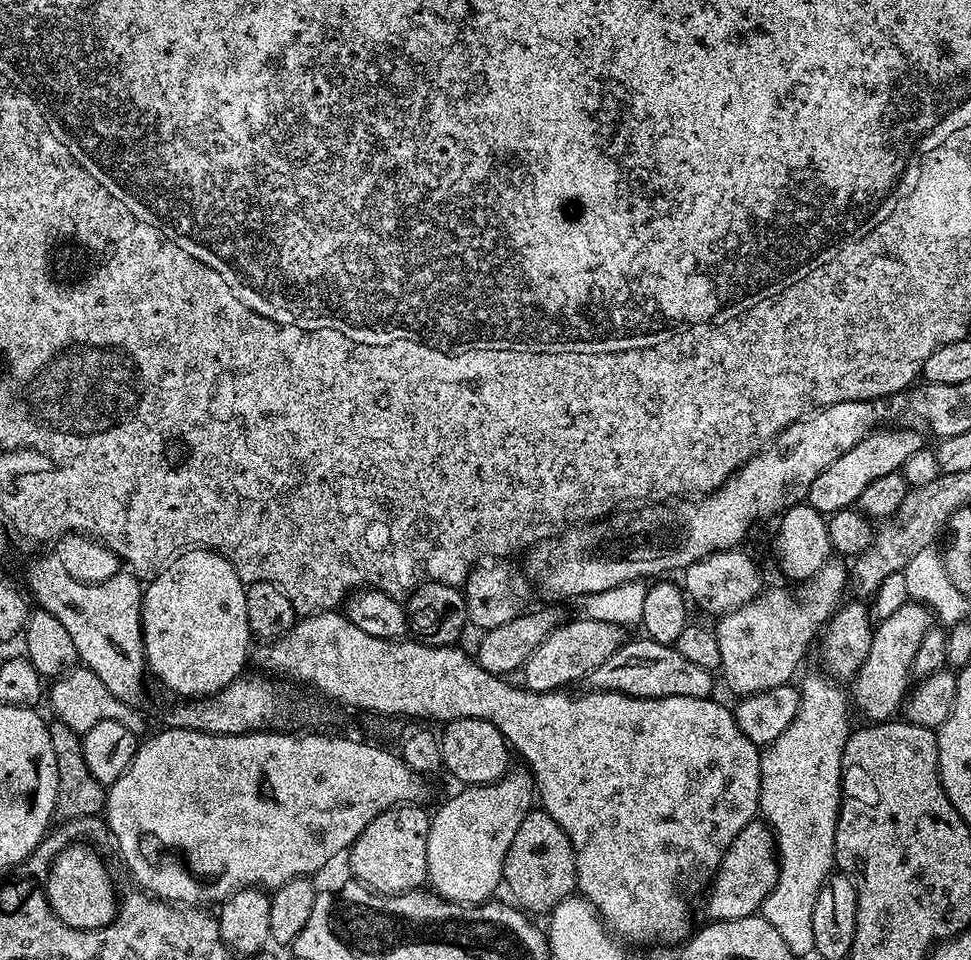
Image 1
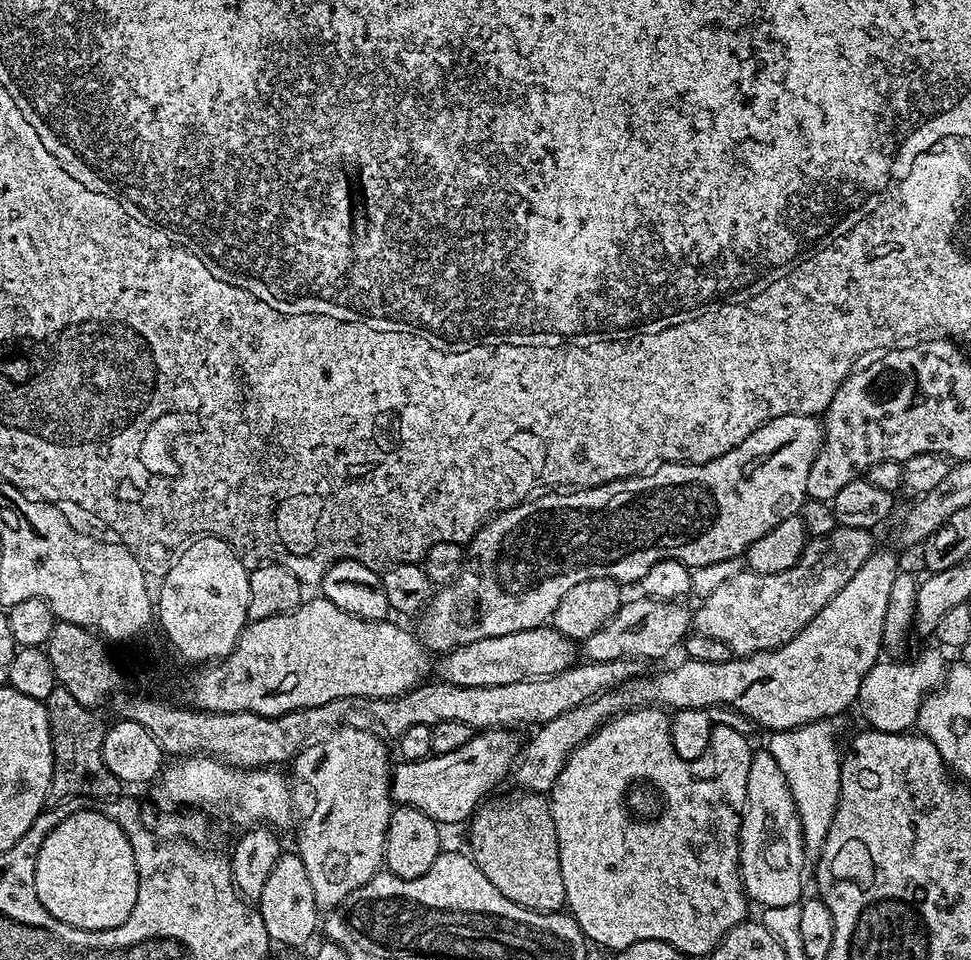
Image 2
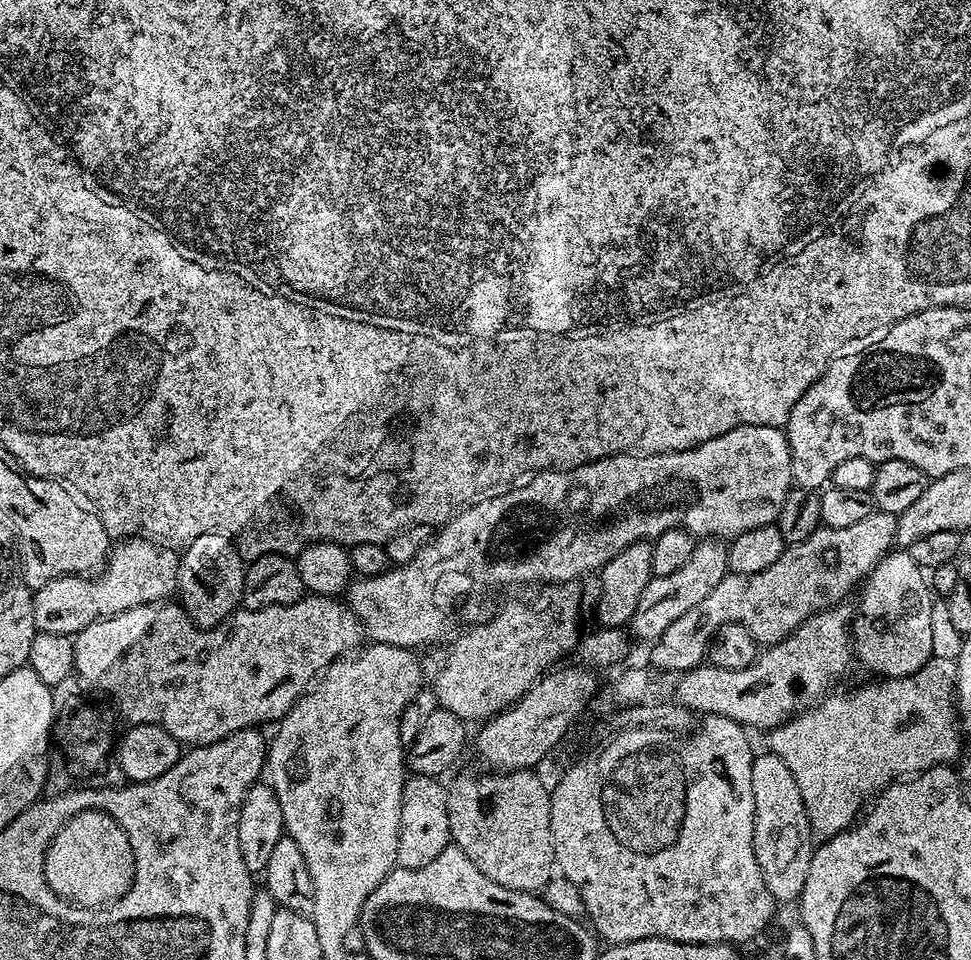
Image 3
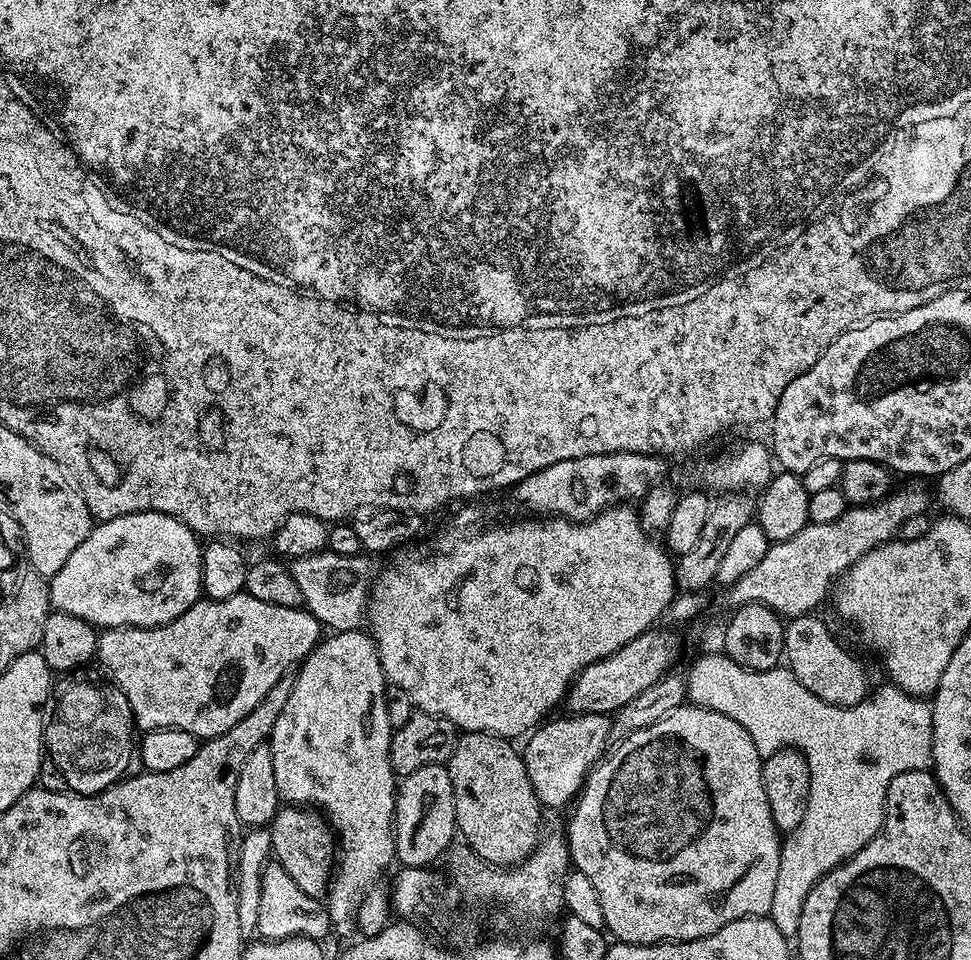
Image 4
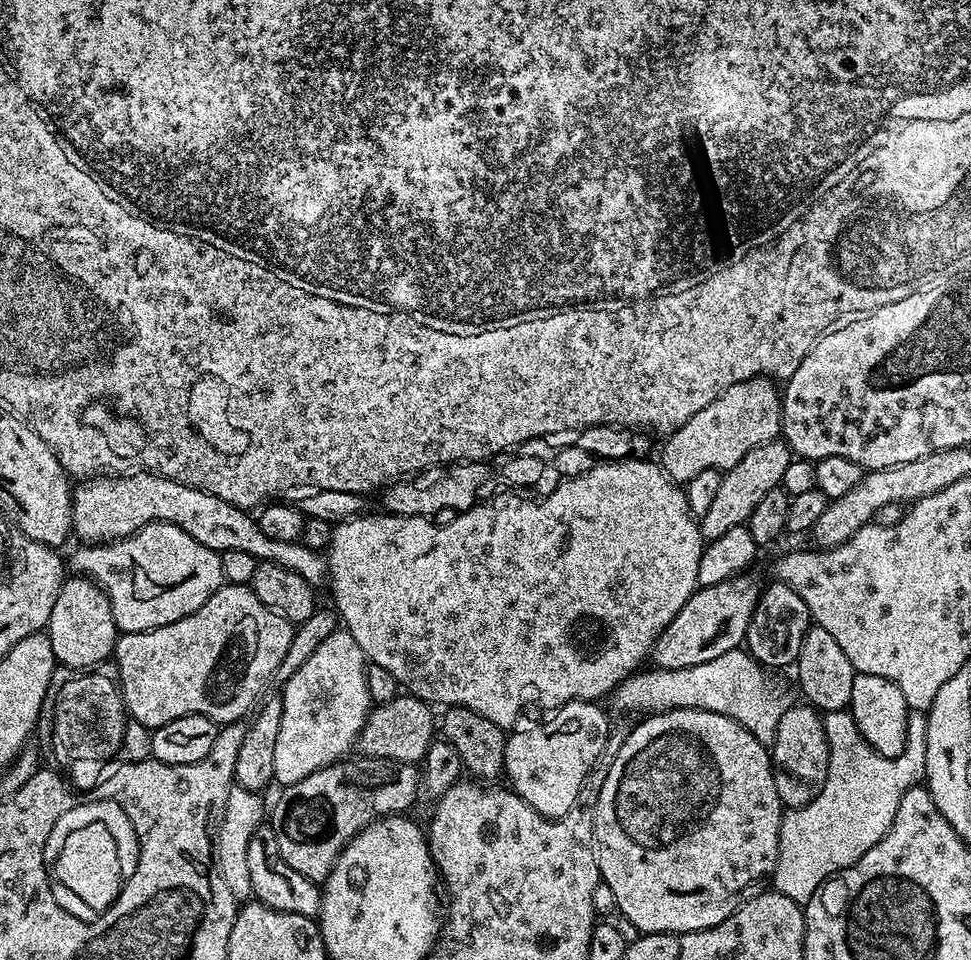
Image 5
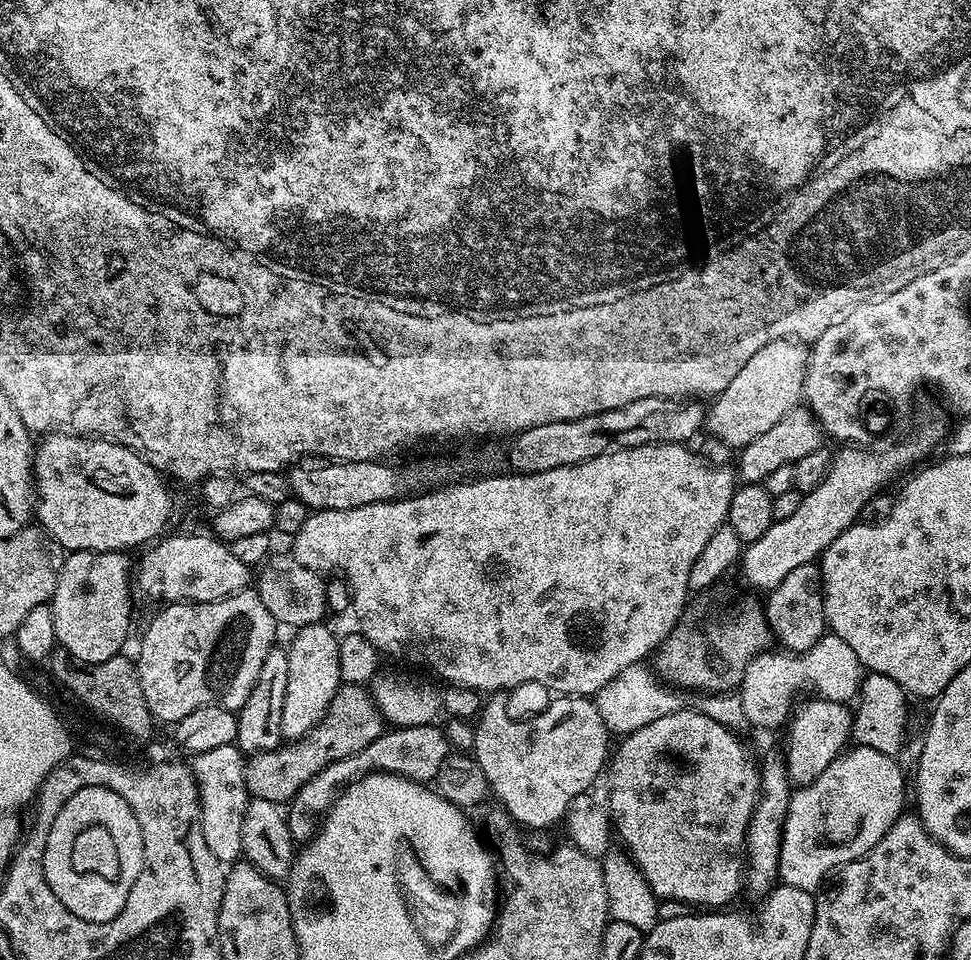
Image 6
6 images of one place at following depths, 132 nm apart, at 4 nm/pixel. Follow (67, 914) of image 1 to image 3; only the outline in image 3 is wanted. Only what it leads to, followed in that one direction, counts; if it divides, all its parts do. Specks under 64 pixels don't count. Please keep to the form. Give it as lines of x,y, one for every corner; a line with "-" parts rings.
82,811
68,820
44,859
44,873
56,895
86,908
115,903
128,892
134,872
133,848
125,831
102,811

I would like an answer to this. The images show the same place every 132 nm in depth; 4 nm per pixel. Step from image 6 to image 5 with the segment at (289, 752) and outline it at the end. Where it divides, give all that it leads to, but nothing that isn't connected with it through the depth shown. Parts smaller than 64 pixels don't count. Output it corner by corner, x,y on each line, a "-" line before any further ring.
398,694
390,702
377,704
368,713
366,722
360,731
360,737
356,739
355,747
361,748
363,755
378,760
395,760
398,764
416,764
423,761
426,750
431,746
438,732
438,724
432,720
433,709
425,701
419,700
411,694

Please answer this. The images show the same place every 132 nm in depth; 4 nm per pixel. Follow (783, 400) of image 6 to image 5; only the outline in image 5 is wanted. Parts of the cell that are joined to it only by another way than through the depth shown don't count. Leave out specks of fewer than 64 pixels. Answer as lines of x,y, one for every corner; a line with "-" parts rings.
755,376
722,390
722,394
718,394
710,406
702,406
694,418
665,439
668,441
661,446
658,457
660,467
671,480
684,486
702,470
727,470
738,466
738,462
742,462
750,450
768,444
781,435
781,399
782,392
777,381
766,376

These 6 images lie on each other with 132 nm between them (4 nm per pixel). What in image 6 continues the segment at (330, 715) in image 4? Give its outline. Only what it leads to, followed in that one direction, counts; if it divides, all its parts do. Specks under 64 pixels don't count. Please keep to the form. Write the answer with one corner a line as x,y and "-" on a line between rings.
327,623
311,624
295,629
292,641
286,644
290,658
290,678
286,681
286,703
282,706
280,735
291,742
308,735
319,720
328,712
330,702
336,696
342,683
338,670
337,633
327,628

